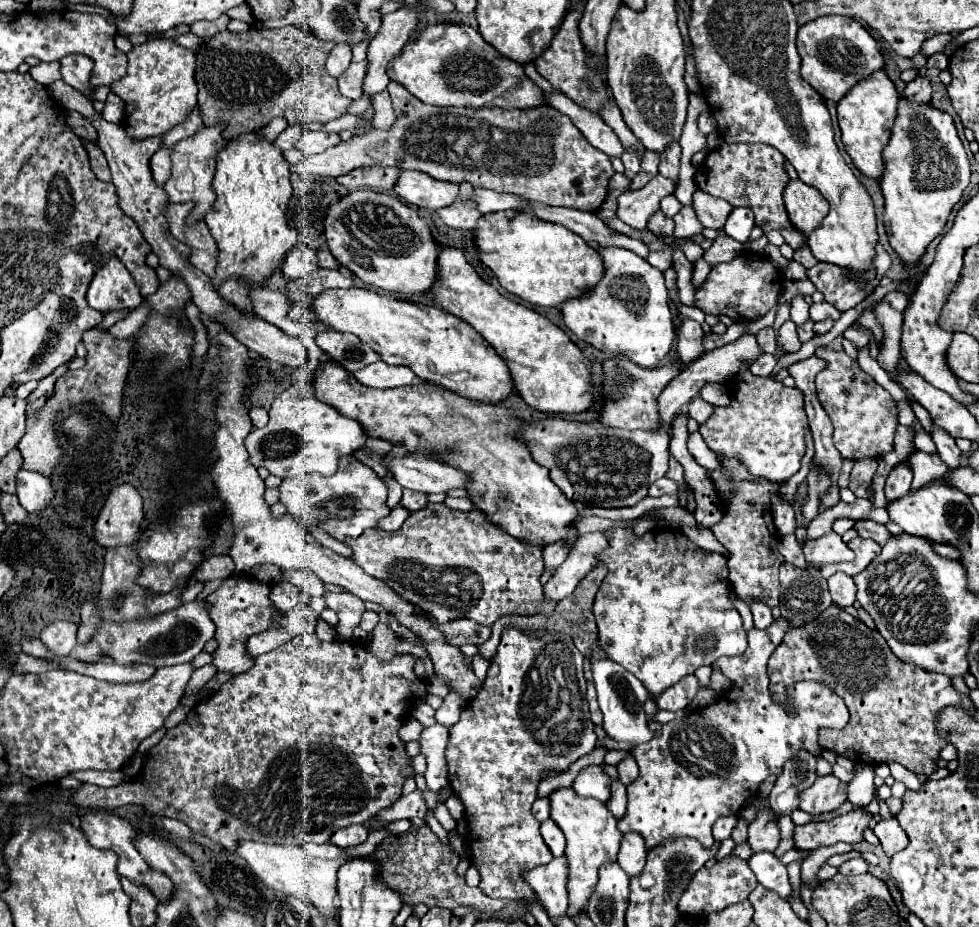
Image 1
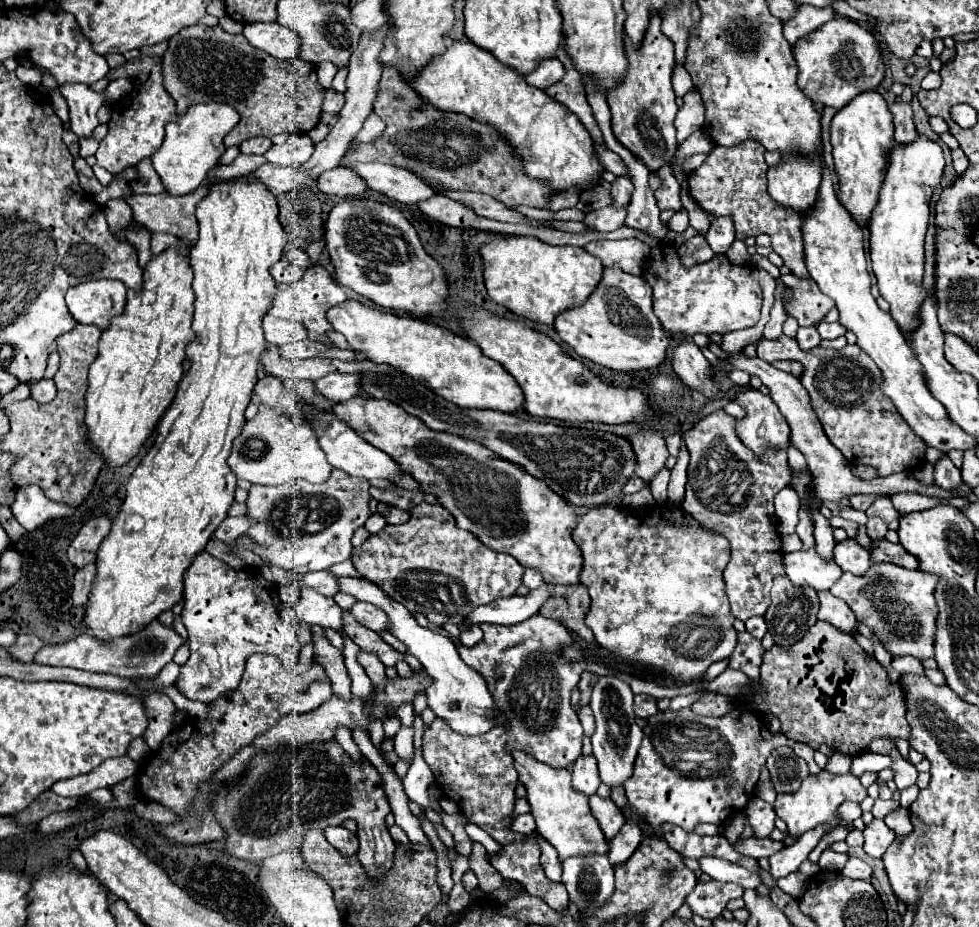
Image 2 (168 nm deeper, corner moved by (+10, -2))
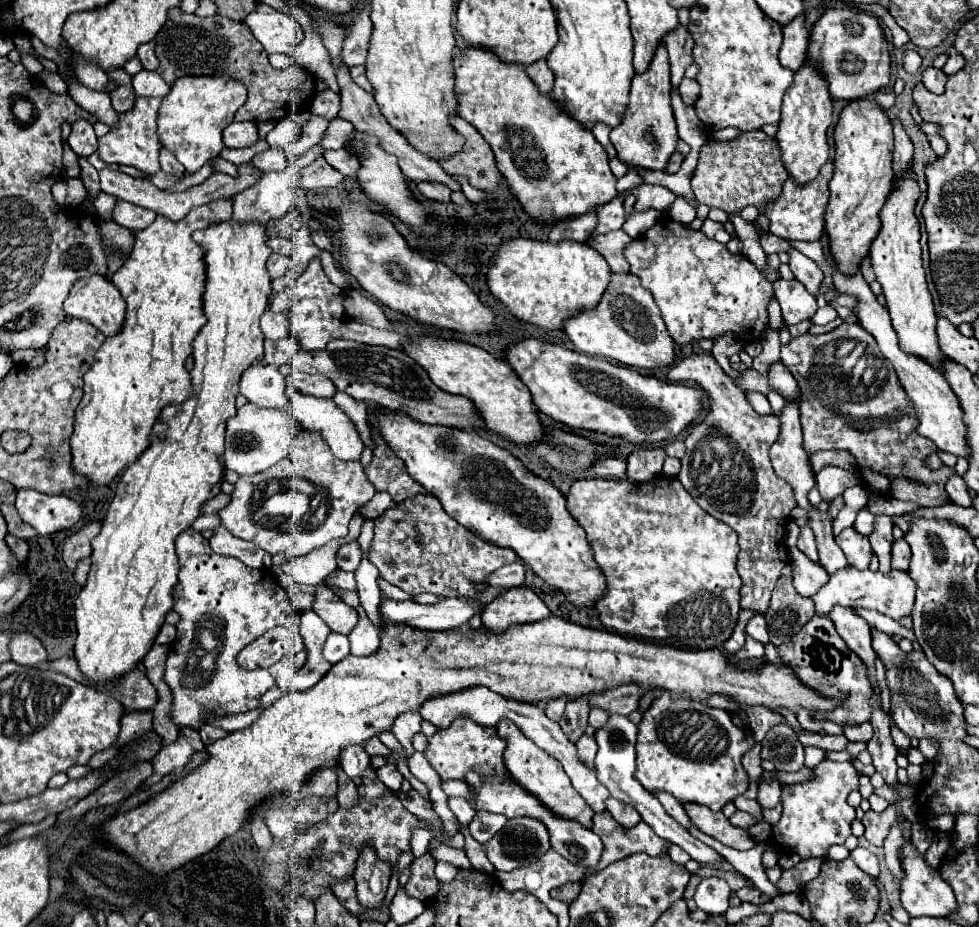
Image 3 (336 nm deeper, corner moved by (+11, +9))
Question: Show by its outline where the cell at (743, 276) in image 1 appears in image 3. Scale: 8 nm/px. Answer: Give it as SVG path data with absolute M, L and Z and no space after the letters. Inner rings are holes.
M661 218L653 228L649 228L649 232L645 232L645 236L639 236L631 240L629 246L625 246L625 260L629 262L631 272L639 276L641 286L653 294L665 326L677 344L691 344L701 338L717 340L725 334L731 334L743 342L761 340L761 334L767 328L767 306L775 294L773 286L743 254L731 254L727 246L709 240L701 230L691 230L687 224Z

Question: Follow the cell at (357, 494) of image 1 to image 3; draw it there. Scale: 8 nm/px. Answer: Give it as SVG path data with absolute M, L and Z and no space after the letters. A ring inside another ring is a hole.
M295 420L295 424L299 428L299 434L297 434L297 440L293 441L287 458L269 468L267 472L259 472L253 476L239 476L239 480L235 482L235 490L231 494L231 502L223 510L219 510L221 526L225 530L229 530L233 536L251 540L257 546L261 546L263 550L267 550L269 554L281 552L287 558L305 556L311 550L321 548L329 540L347 536L347 524L353 518L353 514L357 512L357 508L367 504L373 498L373 494L377 492L375 486L367 480L361 462L337 460L331 454L325 440L321 438L321 434L307 432L297 420ZM283 478L305 478L313 486L327 490L327 504L323 504L323 508L319 508L321 514L315 514L311 510L311 512L303 514L299 520L285 518L285 516L275 516L275 518L259 516L257 514L259 502L255 502L255 500L265 492L265 486L269 484L269 480L283 480Z

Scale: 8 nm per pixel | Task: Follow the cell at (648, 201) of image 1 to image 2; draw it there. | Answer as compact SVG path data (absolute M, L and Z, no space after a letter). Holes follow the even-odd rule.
M602 207L596 211L588 211L584 223L590 225L596 231L616 231L620 227L624 227L626 221L626 211L628 207Z

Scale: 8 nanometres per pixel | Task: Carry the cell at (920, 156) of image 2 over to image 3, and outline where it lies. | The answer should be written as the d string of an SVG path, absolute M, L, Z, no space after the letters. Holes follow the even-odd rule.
M907 172L897 180L897 186L889 194L885 206L881 208L881 232L871 244L871 266L877 274L877 282L883 288L883 296L887 300L887 310L891 316L891 324L897 332L899 344L903 352L921 356L921 360L929 360L941 372L941 360L947 356L941 352L937 334L935 334L935 306L931 292L927 288L925 270L921 264L921 244L919 244L919 222L915 218L915 202L919 198L919 186L915 182L915 174Z

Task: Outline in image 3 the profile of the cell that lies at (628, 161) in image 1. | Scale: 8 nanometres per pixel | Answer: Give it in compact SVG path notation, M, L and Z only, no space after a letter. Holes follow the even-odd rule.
M617 196L615 200L607 202L597 210L597 230L593 230L593 236L605 234L611 230L619 230L625 222L625 210L623 210L623 200Z

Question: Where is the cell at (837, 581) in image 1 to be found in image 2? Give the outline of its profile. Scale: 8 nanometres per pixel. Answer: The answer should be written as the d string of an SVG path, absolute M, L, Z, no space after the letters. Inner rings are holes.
M820 591L818 599L820 599L820 611L818 611L820 621L828 621L850 635L856 631L856 617L846 601L830 595L830 591Z

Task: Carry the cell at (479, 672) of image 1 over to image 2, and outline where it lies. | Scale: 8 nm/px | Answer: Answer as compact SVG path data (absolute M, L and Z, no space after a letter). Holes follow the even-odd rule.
M478 625L471 627L471 630L460 634L460 641L466 647L473 647L483 639L483 631Z

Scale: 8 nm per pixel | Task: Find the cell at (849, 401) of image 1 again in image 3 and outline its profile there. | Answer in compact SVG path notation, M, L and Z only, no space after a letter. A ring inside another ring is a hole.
M843 322L839 328L827 334L803 334L791 338L787 346L781 346L781 360L799 384L805 452L815 454L819 450L847 450L855 458L857 472L861 474L865 486L883 496L915 502L919 508L943 506L949 500L949 496L945 496L945 480L949 480L955 470L931 470L925 466L927 456L933 454L937 446L915 432L917 416L913 416L913 404L909 404L905 390L901 390L893 364L881 356L877 342L873 336L869 336L869 332L865 332L859 324Z

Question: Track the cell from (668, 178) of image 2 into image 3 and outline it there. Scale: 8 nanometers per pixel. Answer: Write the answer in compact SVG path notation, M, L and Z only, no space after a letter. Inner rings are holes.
M647 186L647 188L633 188L629 190L629 194L635 196L635 204L633 210L643 212L649 208L655 210L665 210L677 196L673 192L669 192L663 186Z

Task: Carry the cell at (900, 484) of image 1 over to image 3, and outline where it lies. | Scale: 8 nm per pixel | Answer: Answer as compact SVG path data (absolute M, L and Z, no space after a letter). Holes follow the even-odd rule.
M881 514L875 518L875 530L869 536L873 552L877 554L877 560L879 560L879 570L885 574L891 572L891 544L893 544L891 528L893 528L891 518Z

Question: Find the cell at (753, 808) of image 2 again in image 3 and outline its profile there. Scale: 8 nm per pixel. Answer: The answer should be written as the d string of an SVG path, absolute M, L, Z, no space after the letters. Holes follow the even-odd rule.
M765 778L759 782L759 796L757 802L761 808L775 808L781 796L781 782L777 778Z

